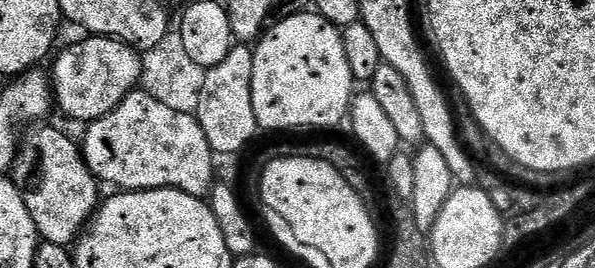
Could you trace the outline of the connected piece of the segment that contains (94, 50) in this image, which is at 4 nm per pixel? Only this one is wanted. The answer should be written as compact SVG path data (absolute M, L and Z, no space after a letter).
M89 35L65 48L51 72L53 97L57 106L73 119L92 123L109 114L141 80L140 52L116 37Z

